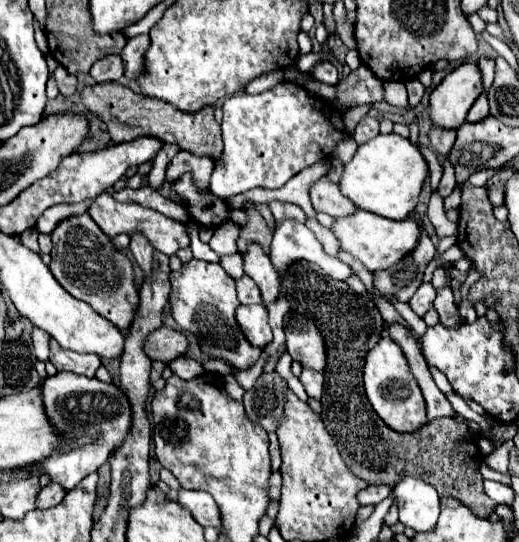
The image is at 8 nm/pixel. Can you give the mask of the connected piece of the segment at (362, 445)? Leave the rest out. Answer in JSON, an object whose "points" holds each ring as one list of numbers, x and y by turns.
{"points":[[297,260,295,264,291,264,283,272,283,284,285,284,285,292,287,292,285,296,291,312,299,312,307,316,315,326,319,326,319,334,323,336,323,342,327,348,327,366,323,370,325,388,321,396,321,404,323,404,321,416,349,470,353,474,359,474,359,478,367,480,369,484,389,484,389,486,395,486,405,474,411,474,415,478,425,480,433,488,437,488,439,496,453,496,463,504,467,504,477,516,487,518,495,510,495,502,483,490,483,476,479,472,479,464,483,456,475,440,471,438,471,430,463,422,457,422,453,418,437,418,427,422,423,428,419,428,419,432,397,434,389,426,385,426,385,422,371,408,363,390,363,364,365,364,367,352,379,342,381,334,385,332,385,322,381,318,381,312,373,304,373,300,367,294,353,292,347,282,327,276,317,264,311,264,307,260]]}

